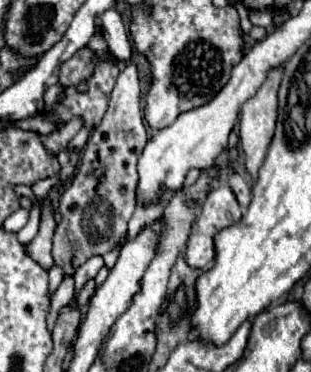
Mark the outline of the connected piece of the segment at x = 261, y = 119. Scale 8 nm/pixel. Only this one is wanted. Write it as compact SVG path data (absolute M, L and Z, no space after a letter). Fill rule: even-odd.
M272 69L266 83L256 91L254 97L250 97L240 111L240 147L246 155L246 171L250 173L252 185L254 179L258 179L258 167L262 167L266 151L272 143L274 137L274 127L276 127L276 107L278 107L278 85L280 85L280 77L282 77L282 69Z

